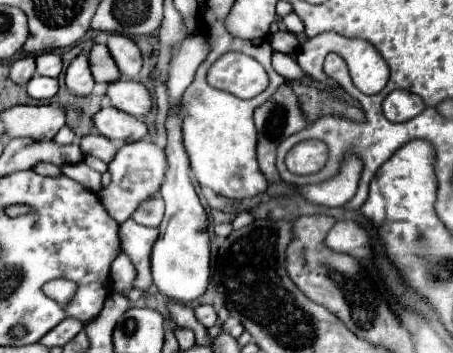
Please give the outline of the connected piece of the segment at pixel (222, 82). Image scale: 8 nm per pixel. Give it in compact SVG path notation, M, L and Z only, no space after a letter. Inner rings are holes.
M239 52L223 54L223 58L211 66L207 80L213 88L225 90L243 100L255 97L269 85L268 75L262 65L251 56Z

